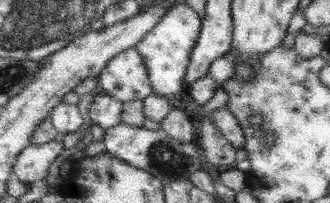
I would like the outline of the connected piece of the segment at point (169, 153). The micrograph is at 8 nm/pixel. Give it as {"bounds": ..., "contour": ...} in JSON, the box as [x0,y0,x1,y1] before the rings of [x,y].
{"bounds":[103,121,207,184],"contour":[[[122,121],[117,127],[107,128],[103,144],[108,152],[122,157],[122,160],[136,168],[151,172],[163,184],[173,180],[188,180],[194,172],[202,170],[207,156],[200,154],[195,143],[183,143],[172,138],[164,129],[148,130]]]}

